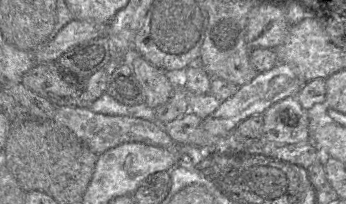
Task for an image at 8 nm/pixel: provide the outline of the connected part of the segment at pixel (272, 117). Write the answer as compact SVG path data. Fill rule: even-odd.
M287 97L263 113L262 139L275 144L298 144L310 141L309 117L296 97Z

